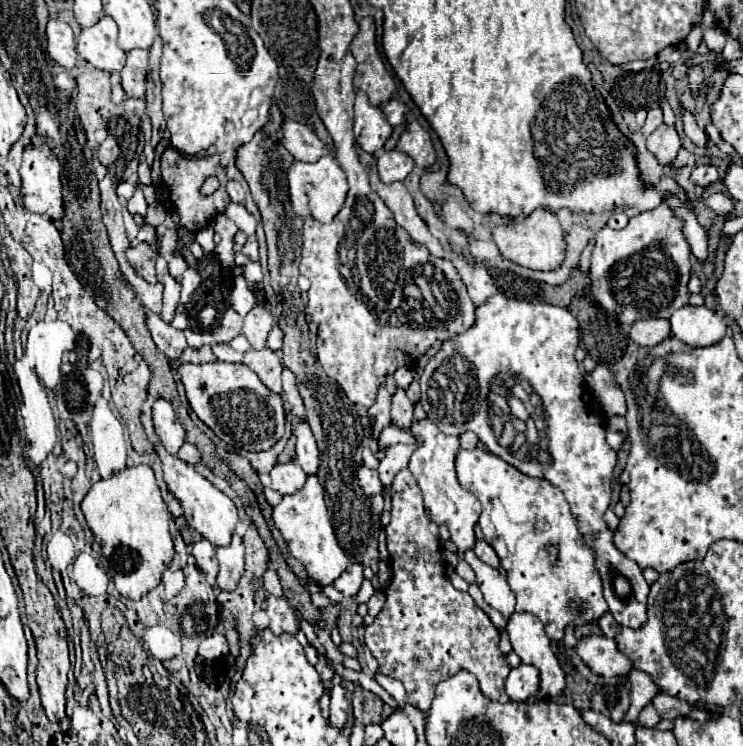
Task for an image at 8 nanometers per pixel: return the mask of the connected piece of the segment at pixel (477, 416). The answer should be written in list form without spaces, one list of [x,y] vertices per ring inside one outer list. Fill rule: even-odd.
[[[495,294],[487,300],[487,304],[479,306],[475,310],[475,318],[477,322],[467,332],[443,342],[441,350],[425,366],[419,378],[423,410],[443,434],[459,436],[471,430],[493,454],[501,456],[527,476],[549,480],[563,492],[571,512],[579,520],[579,530],[587,546],[591,546],[595,552],[609,612],[621,626],[633,630],[641,628],[647,622],[649,584],[645,582],[641,568],[615,548],[613,532],[603,520],[603,512],[611,500],[611,478],[617,454],[605,442],[603,412],[597,408],[595,414],[591,396],[583,388],[583,374],[575,360],[575,350],[579,346],[577,318],[567,308],[541,302],[519,302],[503,294]],[[505,372],[525,378],[543,402],[543,414],[547,418],[547,450],[551,456],[551,460],[545,464],[537,460],[515,458],[511,450],[503,448],[493,434],[487,396],[493,378]],[[615,576],[629,580],[629,596],[619,598],[615,594]]]

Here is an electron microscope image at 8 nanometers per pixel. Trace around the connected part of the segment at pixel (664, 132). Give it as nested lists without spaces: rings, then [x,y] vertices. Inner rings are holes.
[[[661,124],[655,132],[649,134],[647,148],[657,156],[657,160],[661,164],[671,164],[681,148],[681,142],[679,142],[679,136],[673,126]]]

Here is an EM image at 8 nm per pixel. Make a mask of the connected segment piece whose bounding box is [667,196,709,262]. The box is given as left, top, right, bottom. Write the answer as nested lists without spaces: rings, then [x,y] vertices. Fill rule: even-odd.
[[[667,196],[671,208],[675,210],[675,214],[679,214],[679,218],[683,218],[685,222],[685,236],[687,236],[687,242],[691,244],[691,252],[693,256],[699,260],[699,262],[705,262],[709,252],[707,252],[707,232],[701,228],[701,224],[697,222],[697,216],[695,212],[691,212],[689,208],[685,208],[675,196]]]

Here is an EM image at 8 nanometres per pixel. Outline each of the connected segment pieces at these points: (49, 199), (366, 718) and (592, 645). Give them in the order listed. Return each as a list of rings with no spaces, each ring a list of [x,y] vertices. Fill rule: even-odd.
[[[47,144],[27,146],[21,164],[21,196],[25,208],[35,214],[63,220],[63,194],[61,194],[61,164]]]
[[[355,686],[353,692],[353,716],[359,724],[381,724],[393,708],[385,704],[379,696],[375,696],[369,690],[363,690],[361,686]]]
[[[587,636],[579,640],[575,652],[597,676],[627,676],[633,670],[631,660],[617,650],[615,640],[605,636]]]

